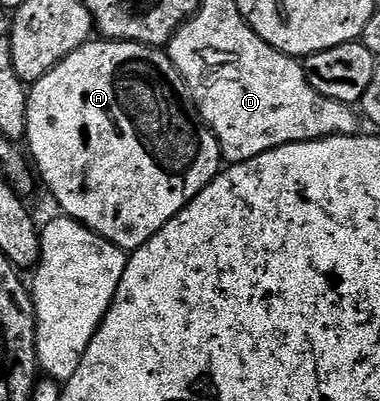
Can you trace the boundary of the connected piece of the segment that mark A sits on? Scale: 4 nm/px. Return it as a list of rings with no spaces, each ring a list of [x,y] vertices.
[[[91,40],[72,52],[52,72],[48,72],[39,82],[29,87],[26,99],[28,124],[26,125],[25,145],[32,159],[33,169],[37,177],[50,189],[52,197],[58,201],[58,206],[67,218],[83,222],[90,230],[94,230],[102,238],[116,244],[121,250],[133,252],[141,248],[148,239],[156,236],[168,220],[178,215],[187,204],[223,169],[224,159],[222,149],[216,136],[206,123],[198,117],[196,107],[190,100],[180,72],[172,64],[169,53],[153,46],[141,46],[139,42],[111,42],[109,40]]]

